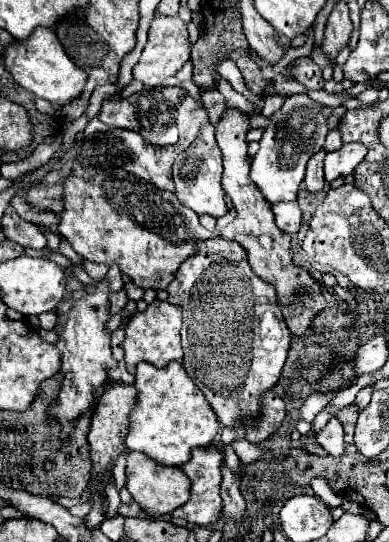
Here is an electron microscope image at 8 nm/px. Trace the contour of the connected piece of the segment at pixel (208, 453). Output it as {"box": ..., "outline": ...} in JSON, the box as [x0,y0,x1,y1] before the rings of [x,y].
{"box":[171,444,223,526],"outline":[[[215,444],[193,450],[191,460],[181,466],[181,470],[191,480],[191,498],[187,504],[183,504],[181,508],[171,512],[173,518],[181,518],[189,524],[199,524],[199,526],[207,526],[219,518],[219,514],[221,514],[221,466],[223,466],[221,456],[223,454]]]}

